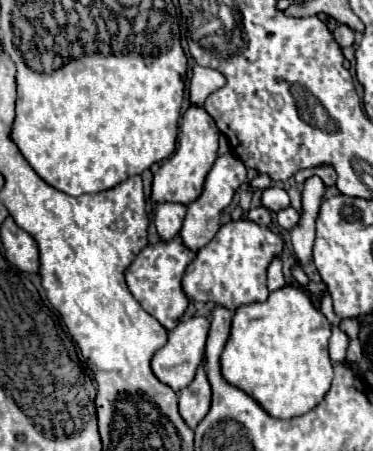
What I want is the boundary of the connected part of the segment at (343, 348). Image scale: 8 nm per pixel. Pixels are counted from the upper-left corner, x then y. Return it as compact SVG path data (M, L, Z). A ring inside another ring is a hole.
M333 331L331 339L329 339L329 355L333 361L345 361L345 353L347 353L347 345L349 345L349 337L343 331Z

